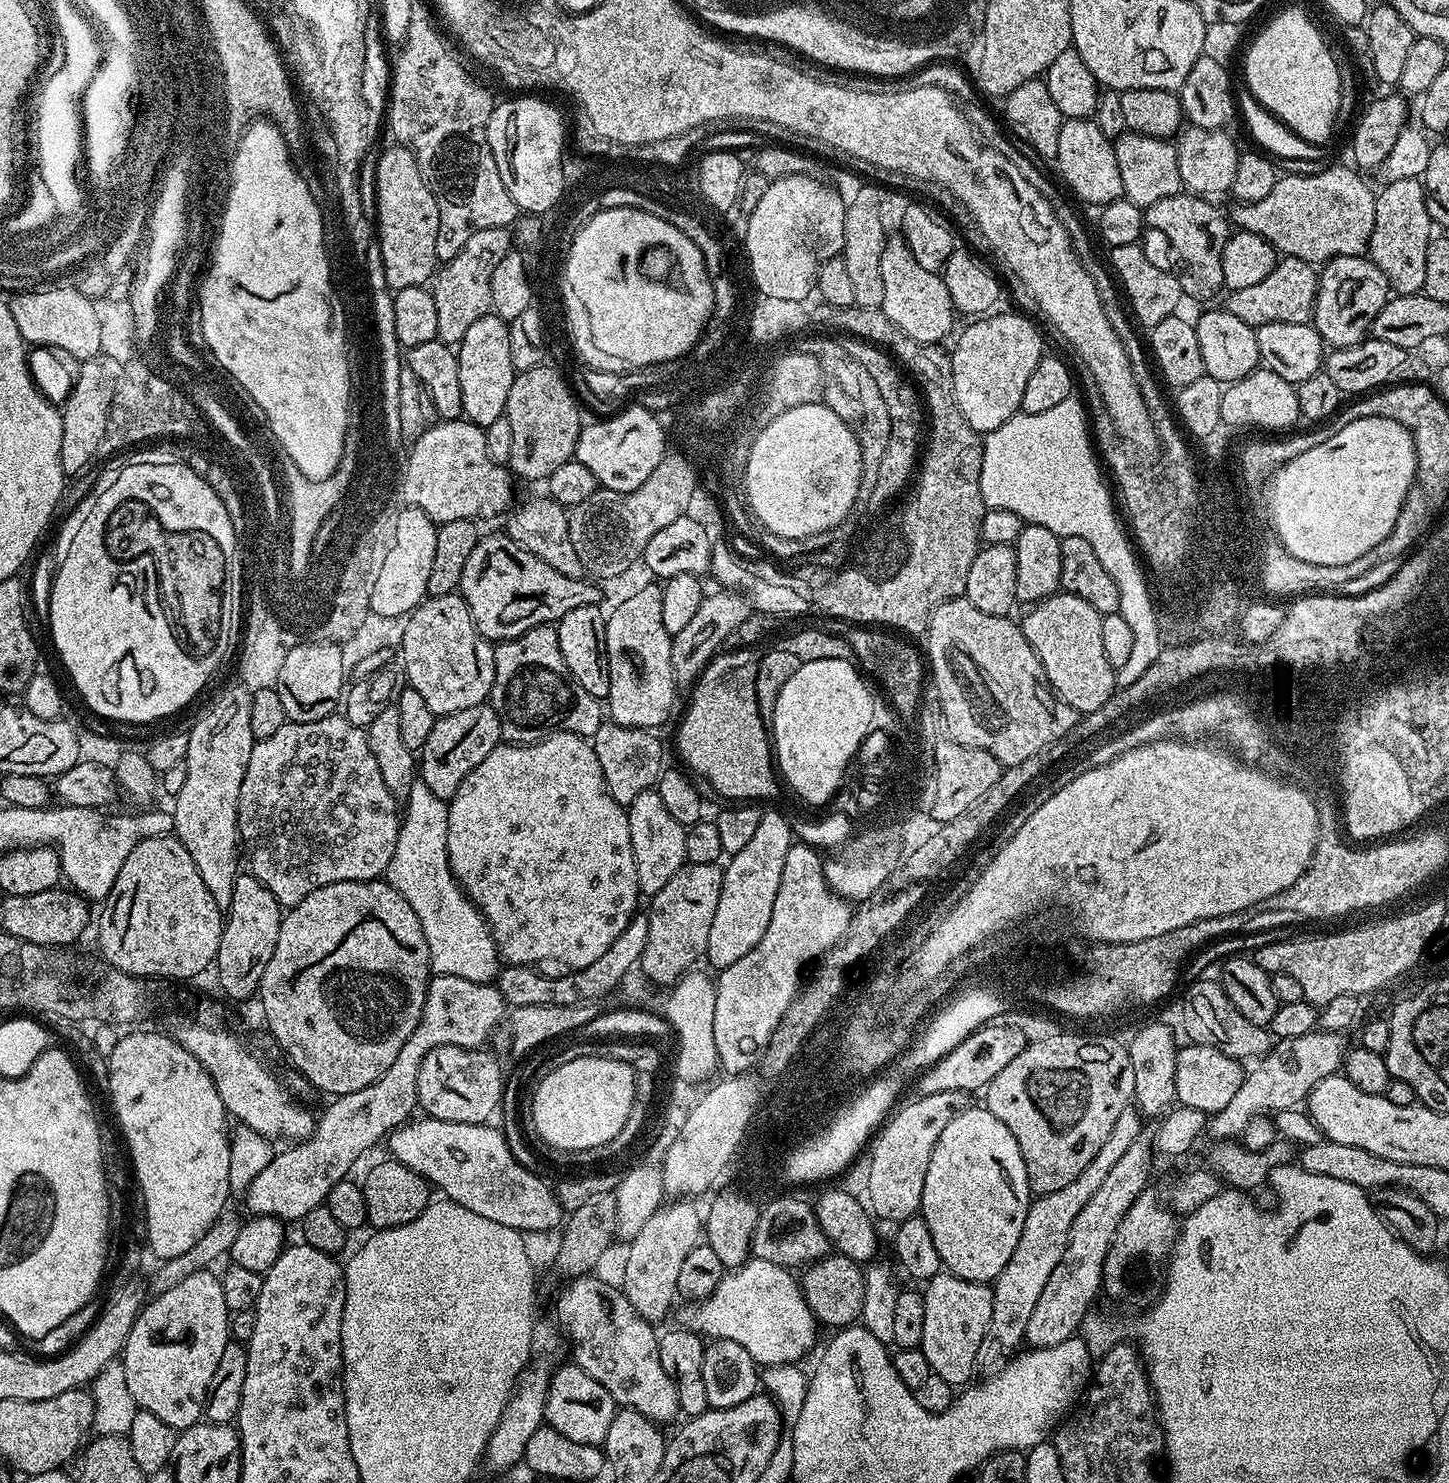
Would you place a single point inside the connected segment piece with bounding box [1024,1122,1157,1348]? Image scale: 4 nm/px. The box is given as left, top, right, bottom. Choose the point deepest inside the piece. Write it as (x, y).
(1062, 1308)

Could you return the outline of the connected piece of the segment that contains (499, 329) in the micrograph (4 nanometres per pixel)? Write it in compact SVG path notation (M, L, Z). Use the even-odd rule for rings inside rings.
M495 314L478 318L470 330L466 330L466 338L458 345L458 378L462 381L463 419L479 428L488 429L492 422L504 416L506 398L510 398L510 386L514 382L517 370L512 361L510 350L509 321Z

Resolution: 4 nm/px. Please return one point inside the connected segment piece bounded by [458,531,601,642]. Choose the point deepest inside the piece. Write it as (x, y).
(508, 590)

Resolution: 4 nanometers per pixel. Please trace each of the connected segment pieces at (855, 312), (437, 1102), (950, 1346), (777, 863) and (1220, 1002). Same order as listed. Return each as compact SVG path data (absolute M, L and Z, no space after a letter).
M823 303L815 310L813 321L841 328L864 340L860 342L879 346L891 353L905 369L908 367L916 375L915 383L926 405L927 427L928 424L932 427L929 432L927 429L918 475L914 480L916 504L908 504L908 540L912 540L912 560L908 560L908 568L904 568L892 584L880 584L880 588L872 588L872 584L868 584L864 576L856 576L856 572L848 572L848 576L836 572L836 584L824 592L827 615L832 617L836 612L844 612L840 619L853 624L883 626L901 633L923 633L928 627L929 616L939 604L964 596L970 562L974 562L982 547L980 527L986 505L980 489L984 453L981 433L975 432L970 422L962 418L956 405L952 393L952 358L947 347L923 344L910 338L886 318L883 308L832 308Z
M443 1044L426 1058L422 1058L422 1066L418 1066L418 1098L417 1105L425 1108L427 1115L433 1120L445 1120L446 1122L462 1122L463 1124L483 1124L491 1121L492 1115L497 1115L502 1104L502 1097L506 1091L506 1080L500 1077L500 1064L491 1056L488 1050L469 1050L459 1048L456 1044Z
M942 1270L923 1285L922 1291L926 1322L919 1348L926 1354L926 1362L930 1362L938 1378L953 1386L967 1385L973 1379L972 1372L977 1371L978 1346L982 1346L982 1338L990 1326L992 1289L987 1283L963 1280Z
M765 811L758 822L758 830L744 849L738 850L723 865L722 894L718 894L718 910L710 926L706 960L723 970L734 966L758 946L766 926L770 926L770 913L774 911L774 898L778 895L778 882L782 882L782 866L786 866L786 850L794 842L788 817L784 812Z
M1193 979L1184 996L1184 1028L1188 1031L1187 1039L1194 1044L1214 1046L1222 1050L1222 1054L1241 1062L1252 1062L1267 1054L1274 1043L1271 1031L1265 1025L1250 1022L1250 1018L1243 1016L1238 1006L1230 1002L1219 979L1208 979Z

